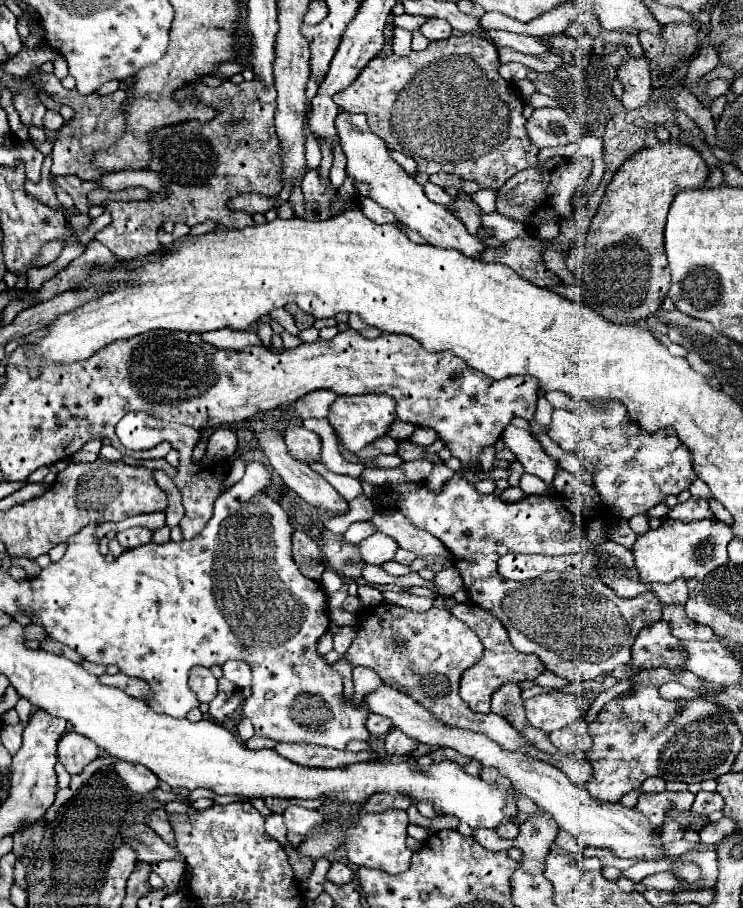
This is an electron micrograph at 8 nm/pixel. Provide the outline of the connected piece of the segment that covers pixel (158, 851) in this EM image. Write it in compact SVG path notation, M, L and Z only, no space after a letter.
M134 823L124 837L132 847L136 847L140 861L156 863L156 861L164 861L164 859L182 857L182 853L178 851L176 845L166 843L160 835L156 835L150 827L144 827L142 823Z

